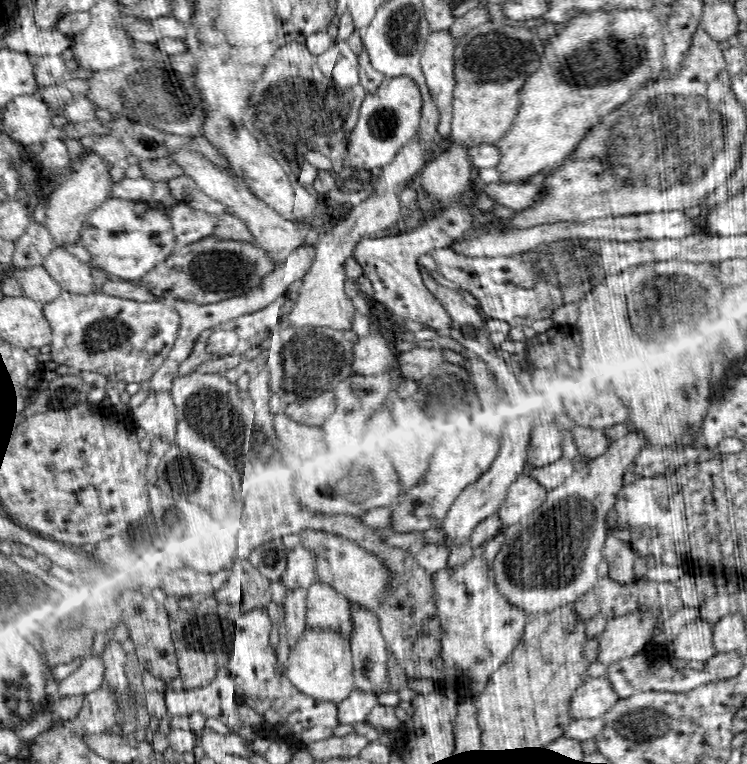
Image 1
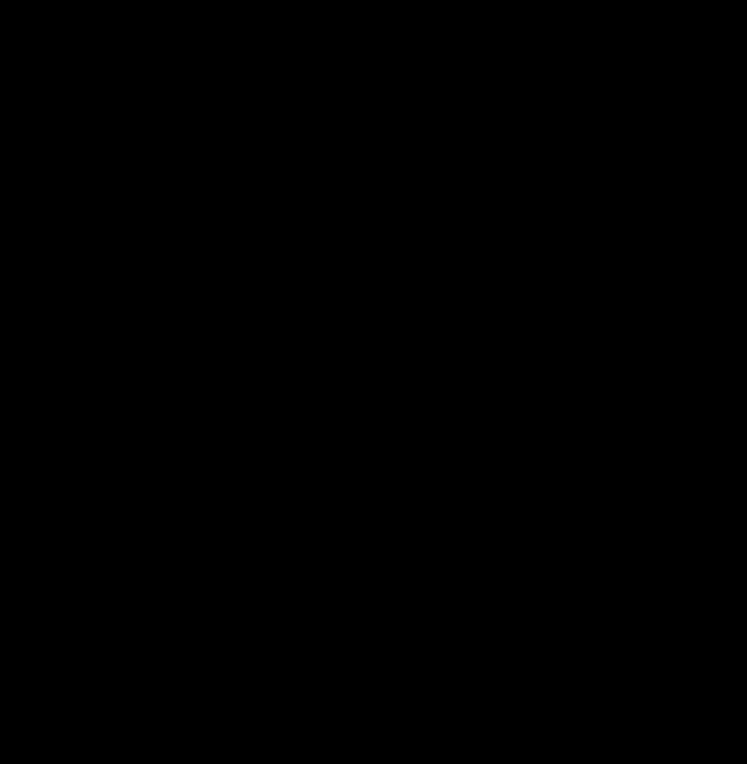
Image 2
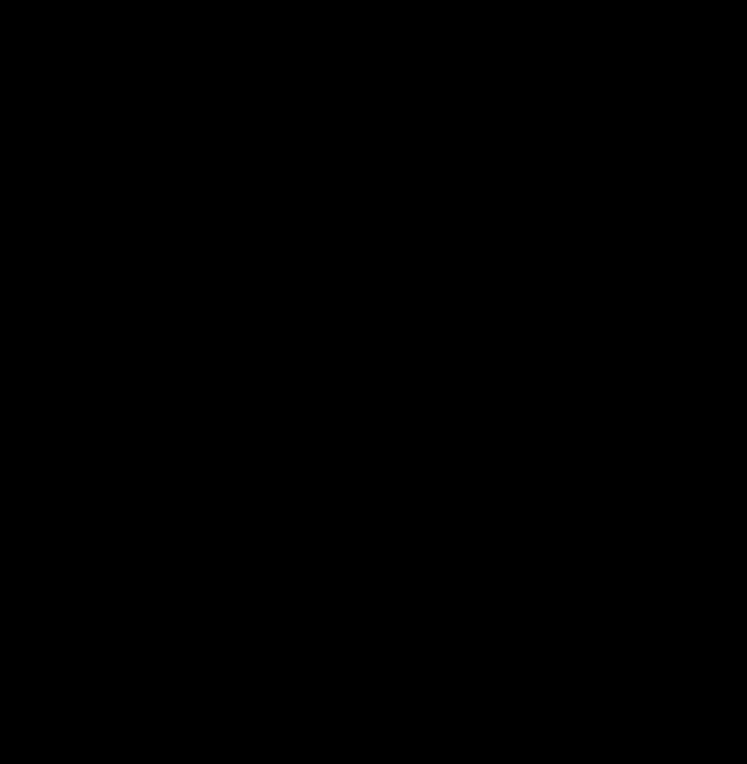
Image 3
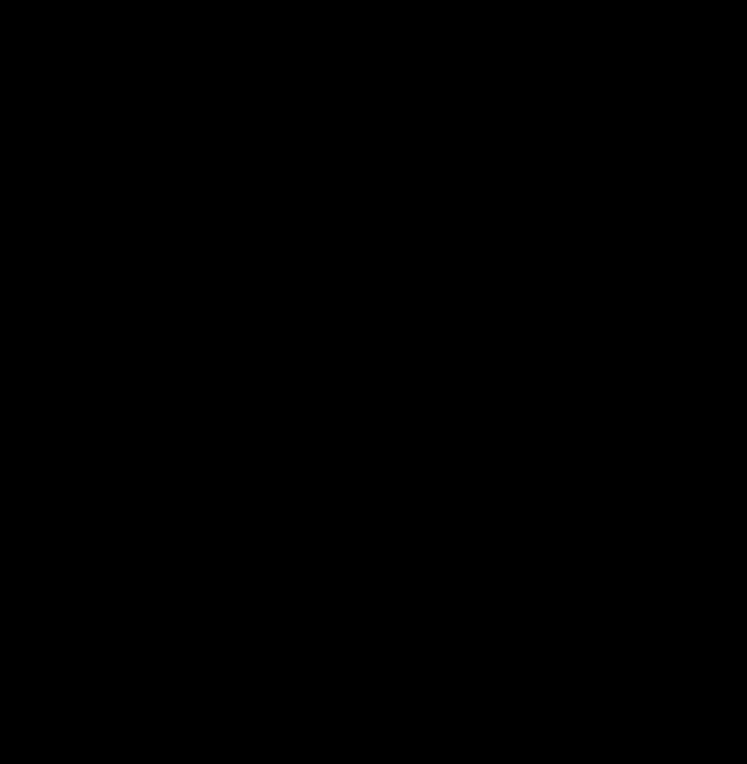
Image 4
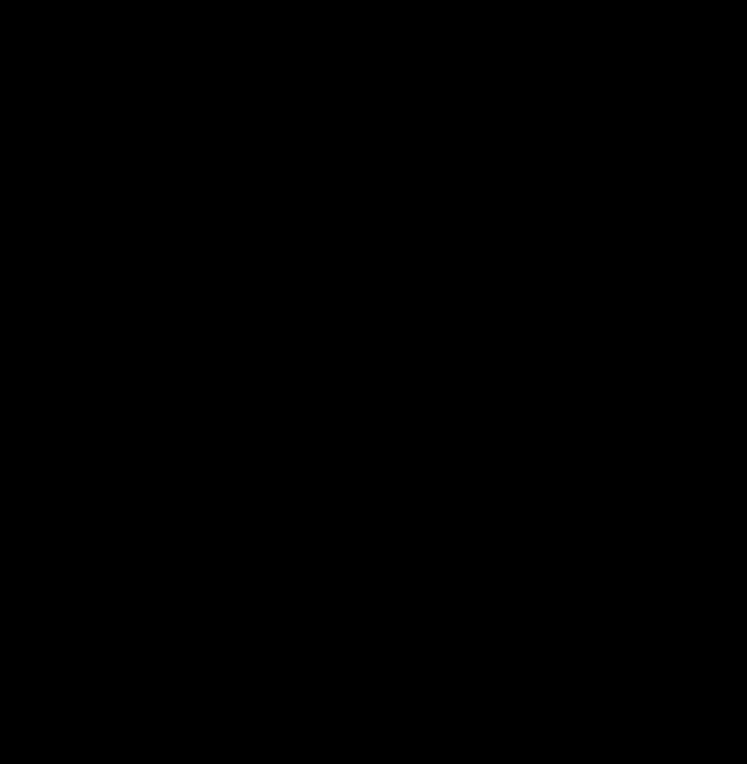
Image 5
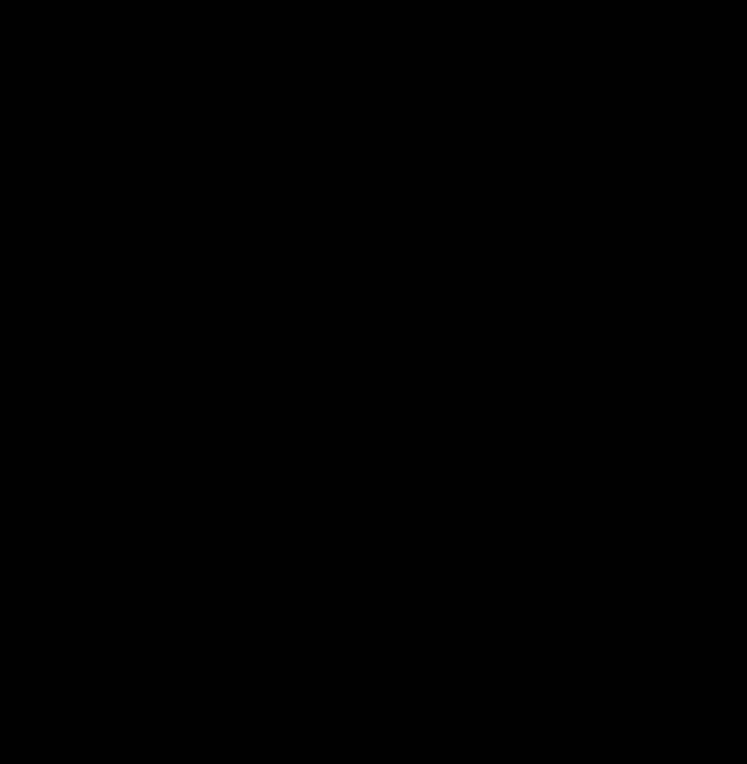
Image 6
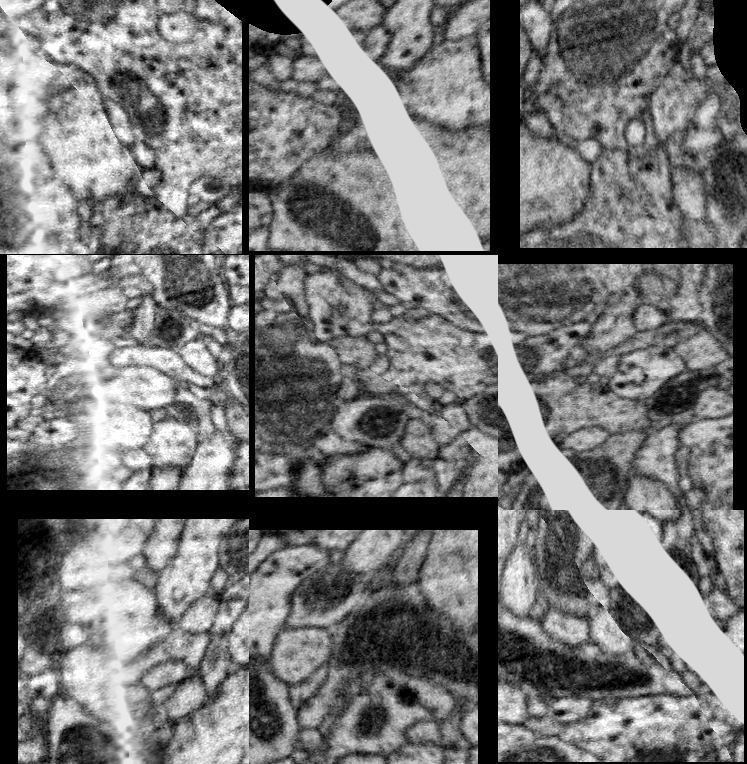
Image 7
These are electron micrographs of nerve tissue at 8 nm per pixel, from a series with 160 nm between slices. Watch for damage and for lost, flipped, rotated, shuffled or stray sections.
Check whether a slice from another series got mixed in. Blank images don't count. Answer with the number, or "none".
none

